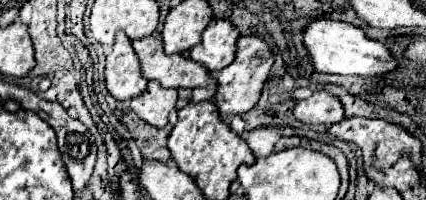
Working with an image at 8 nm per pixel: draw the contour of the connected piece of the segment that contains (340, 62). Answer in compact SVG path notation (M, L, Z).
M314 19L304 27L304 47L318 73L340 73L340 75L382 75L396 67L396 59L390 55L386 45L372 41L360 27L334 19Z

